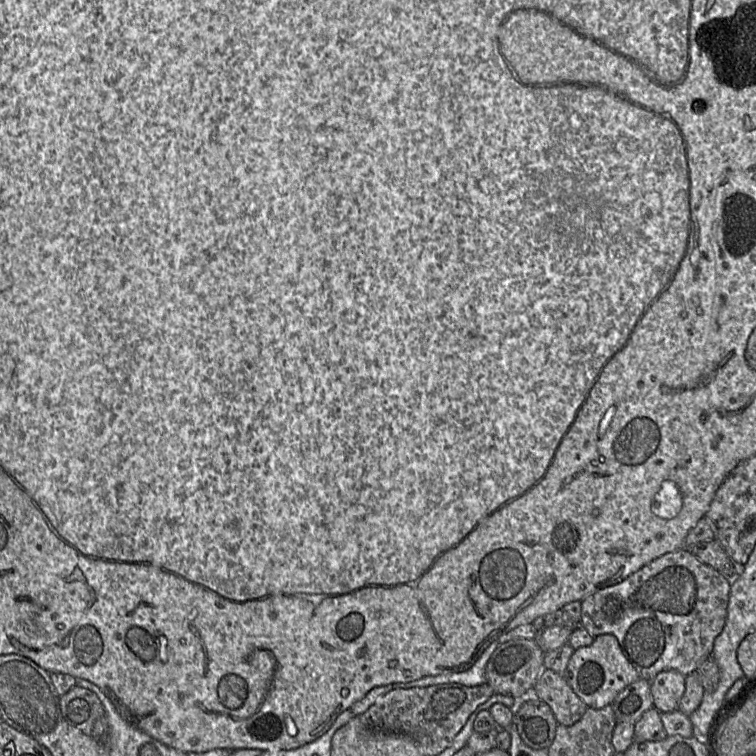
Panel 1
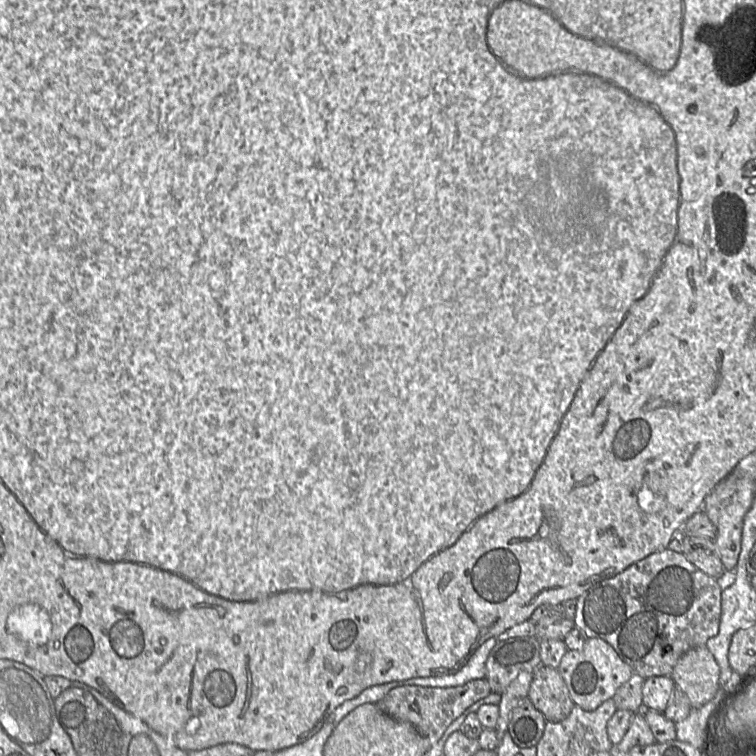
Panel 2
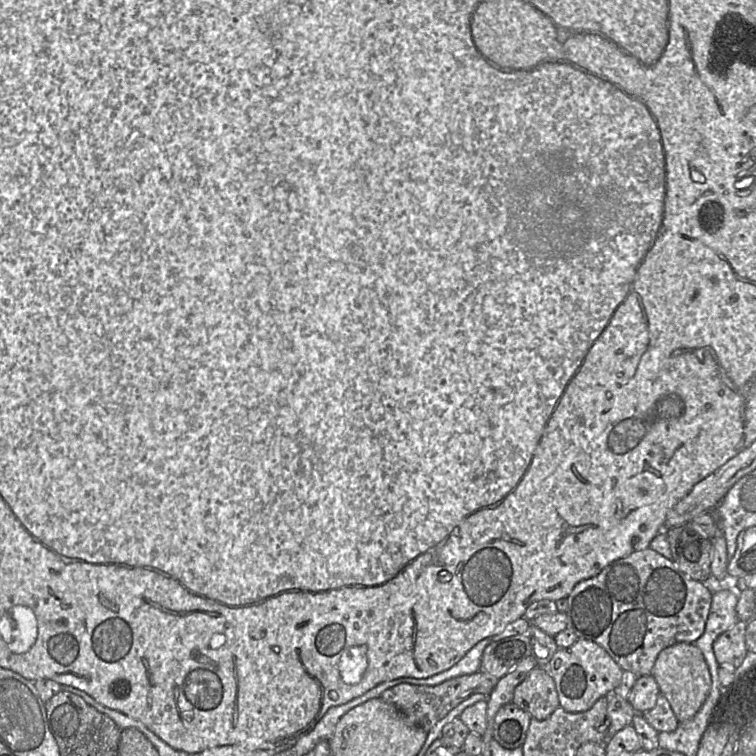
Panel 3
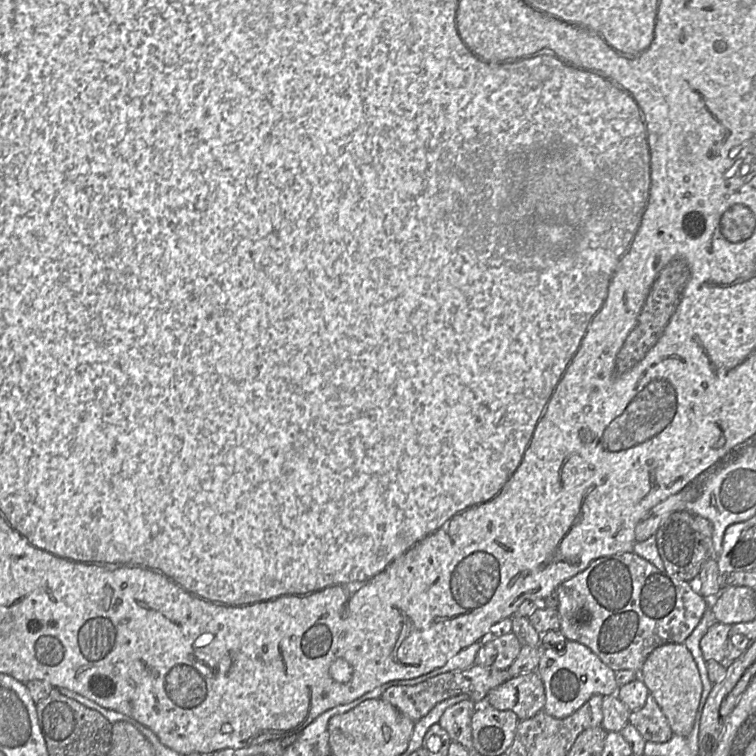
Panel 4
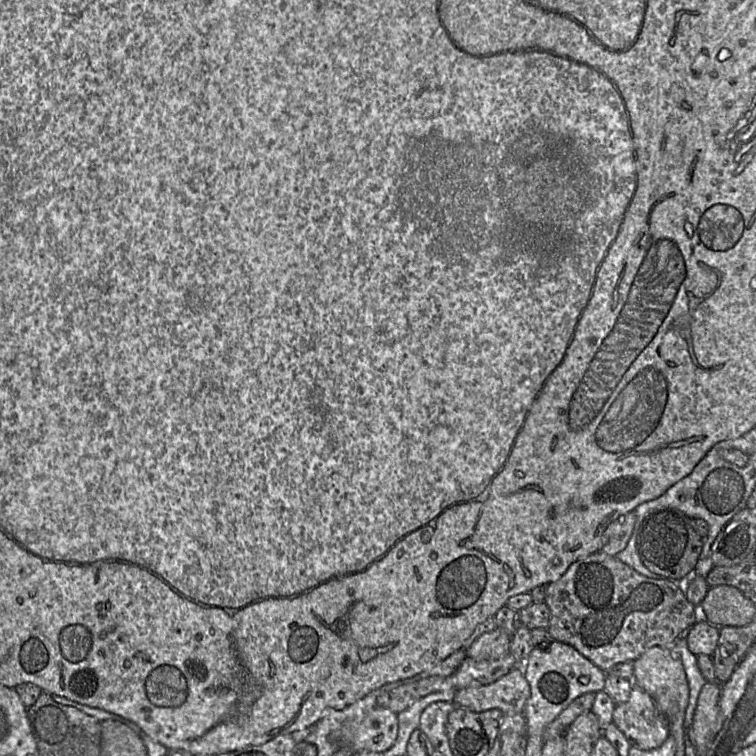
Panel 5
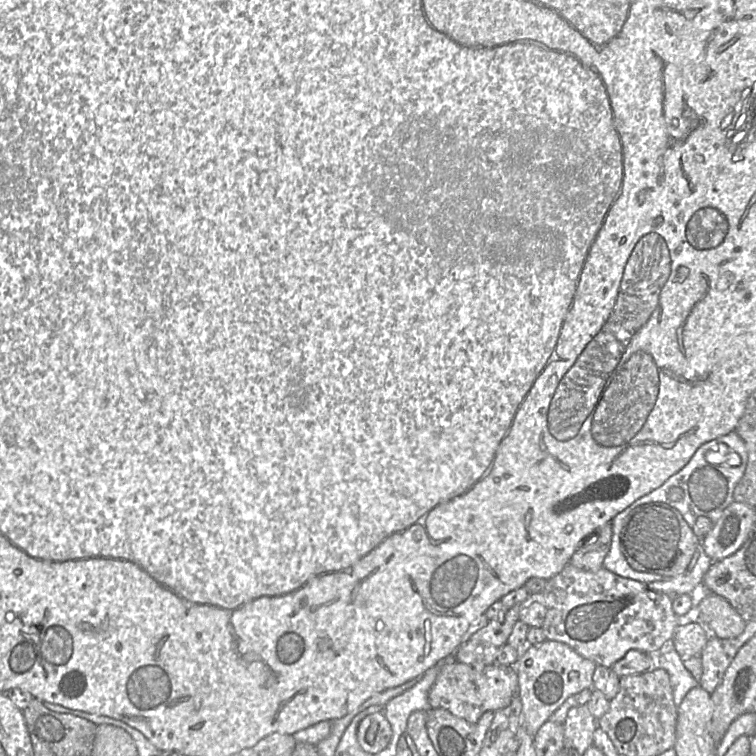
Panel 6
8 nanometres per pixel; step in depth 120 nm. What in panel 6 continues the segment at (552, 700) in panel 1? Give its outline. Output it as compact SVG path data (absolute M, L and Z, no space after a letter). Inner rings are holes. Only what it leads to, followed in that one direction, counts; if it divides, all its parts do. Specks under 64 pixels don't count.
M455 660L440 669L429 691L428 701L432 708L446 709L458 718L462 718L469 723L476 723L483 713L487 711L495 712L507 707L515 696L518 696L518 677L512 667L494 664L487 666L484 670L476 670L467 664Z

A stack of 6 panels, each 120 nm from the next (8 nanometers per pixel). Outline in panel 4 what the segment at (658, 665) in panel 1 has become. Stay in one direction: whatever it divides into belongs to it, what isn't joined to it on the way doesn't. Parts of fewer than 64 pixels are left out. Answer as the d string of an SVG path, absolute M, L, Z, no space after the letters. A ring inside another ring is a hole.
M634 552L604 556L592 561L585 570L579 572L575 576L561 583L557 587L556 593L559 599L559 604L557 608L560 616L559 630L568 640L576 641L587 646L601 659L603 663L605 663L613 671L629 669L639 673L647 657L655 648L667 643L684 643L687 637L699 624L705 610L708 607L706 598L703 597L700 593L695 592L691 588L689 582L678 579L675 576L668 574L665 570L658 569L651 562L640 557Z

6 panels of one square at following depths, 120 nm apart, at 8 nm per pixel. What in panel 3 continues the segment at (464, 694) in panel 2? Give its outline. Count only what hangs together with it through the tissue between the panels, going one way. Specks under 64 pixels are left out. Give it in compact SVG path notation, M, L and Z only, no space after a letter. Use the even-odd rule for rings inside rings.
M481 670L444 681L434 686L399 684L385 690L380 698L395 706L427 734L451 710L474 694L490 695L498 680Z

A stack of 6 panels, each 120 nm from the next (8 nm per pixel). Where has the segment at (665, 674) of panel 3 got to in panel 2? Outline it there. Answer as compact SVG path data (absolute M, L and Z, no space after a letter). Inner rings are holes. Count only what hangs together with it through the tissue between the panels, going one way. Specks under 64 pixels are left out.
M702 645L684 653L677 661L670 677L676 687L687 695L692 708L699 708L715 696L719 687L720 668L712 653Z

